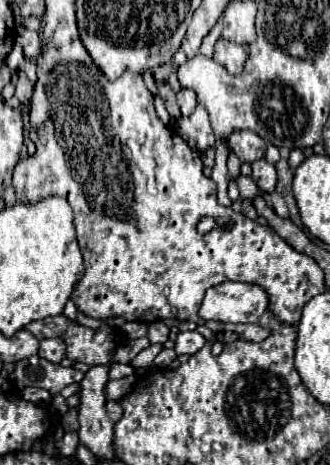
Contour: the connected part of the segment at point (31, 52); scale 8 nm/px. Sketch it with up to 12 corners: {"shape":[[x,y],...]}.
{"shape":[[20,30],[16,44],[24,58],[40,56],[40,36],[36,30]]}

